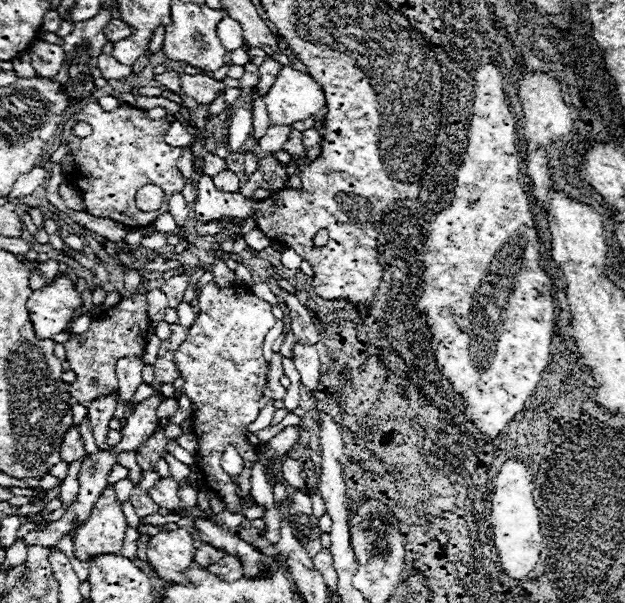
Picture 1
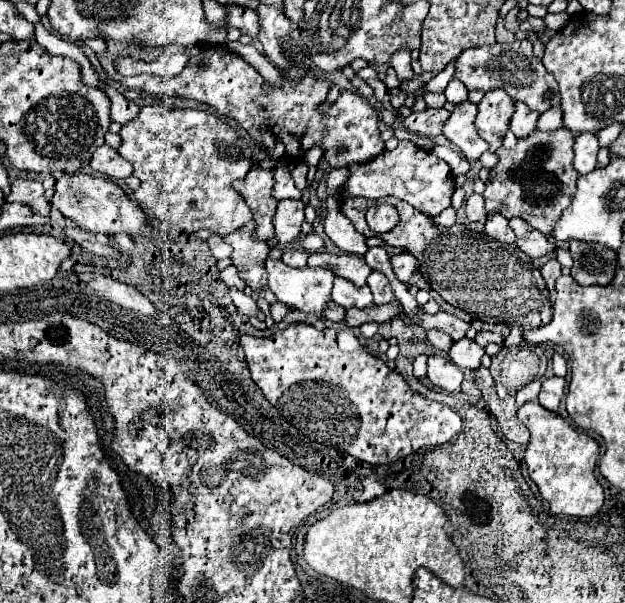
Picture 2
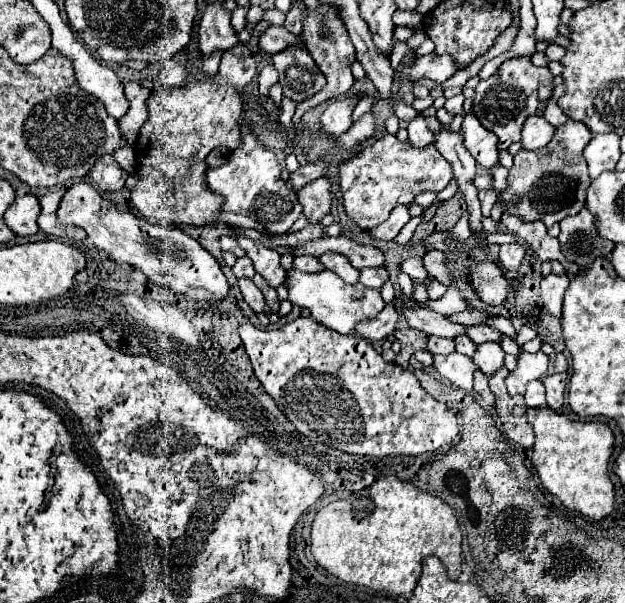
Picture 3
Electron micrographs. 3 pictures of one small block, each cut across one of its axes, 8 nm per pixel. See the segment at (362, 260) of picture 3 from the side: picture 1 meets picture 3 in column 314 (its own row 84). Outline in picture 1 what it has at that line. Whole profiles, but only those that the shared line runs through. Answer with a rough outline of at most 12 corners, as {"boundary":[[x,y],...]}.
{"boundary":[[246,64],[240,88],[258,84],[258,66]]}

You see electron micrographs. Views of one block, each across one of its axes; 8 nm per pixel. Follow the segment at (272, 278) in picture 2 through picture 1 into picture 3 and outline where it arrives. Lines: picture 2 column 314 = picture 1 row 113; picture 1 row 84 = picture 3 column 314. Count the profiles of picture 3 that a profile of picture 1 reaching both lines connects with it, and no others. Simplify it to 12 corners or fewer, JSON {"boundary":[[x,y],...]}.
{"boundary":[[288,270],[290,304],[354,334],[384,308],[380,292],[332,270]]}

